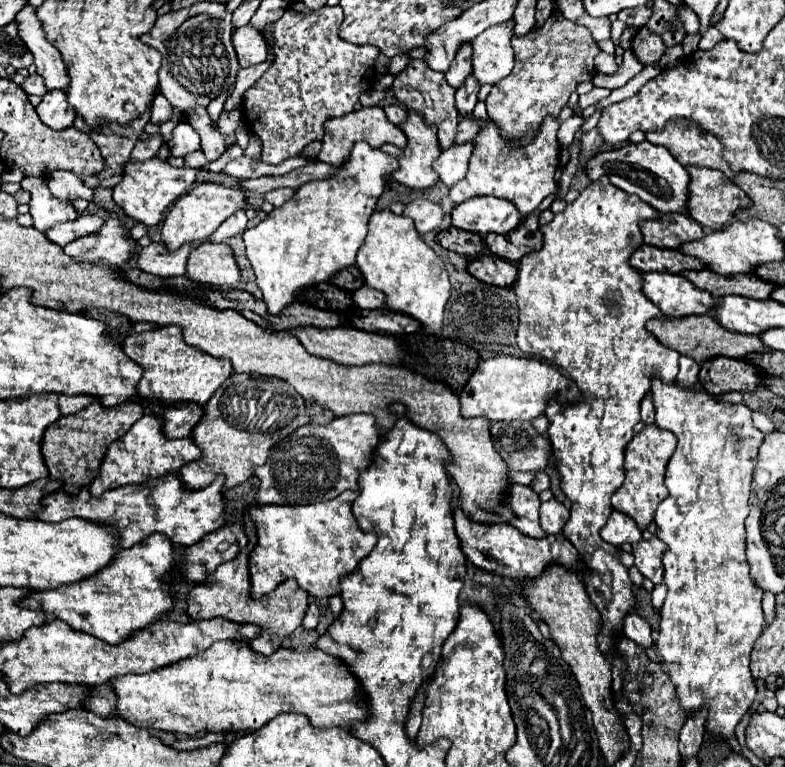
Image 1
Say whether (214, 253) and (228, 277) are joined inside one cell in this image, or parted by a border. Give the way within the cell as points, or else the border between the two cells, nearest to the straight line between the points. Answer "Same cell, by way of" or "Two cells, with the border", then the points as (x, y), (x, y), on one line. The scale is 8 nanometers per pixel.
Same cell, by way of (217, 267)

